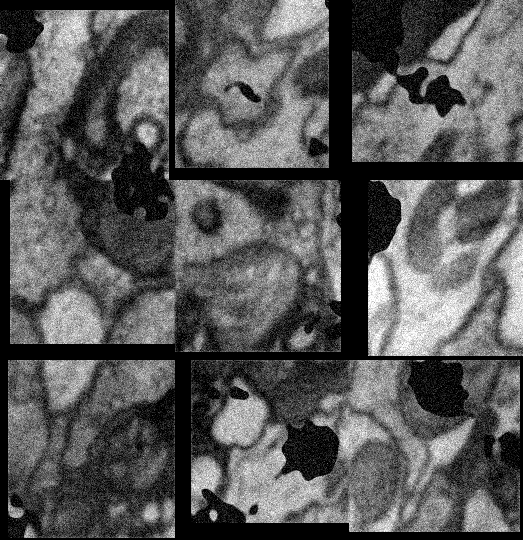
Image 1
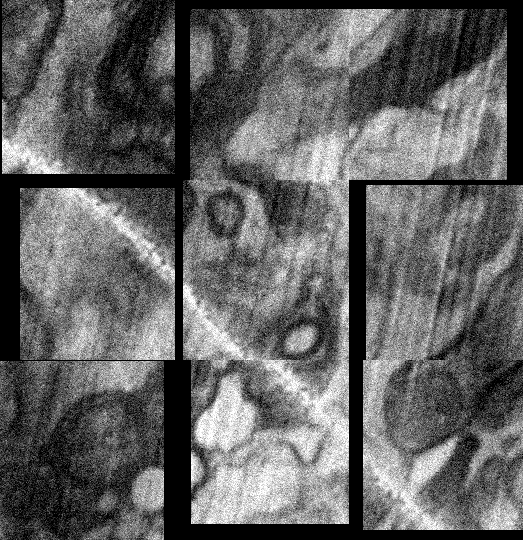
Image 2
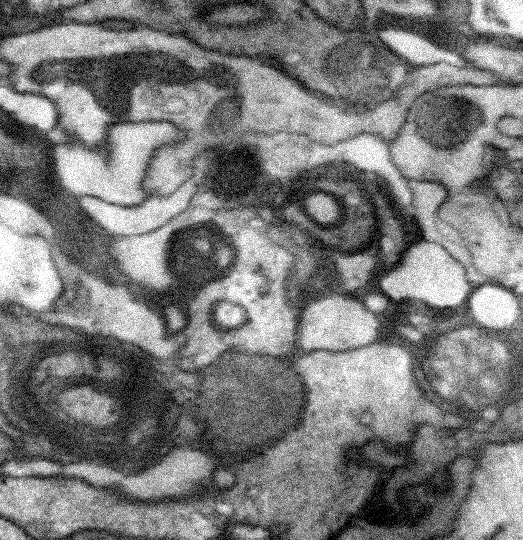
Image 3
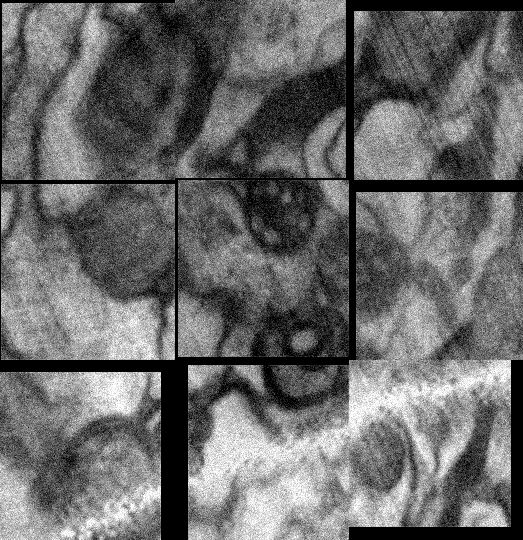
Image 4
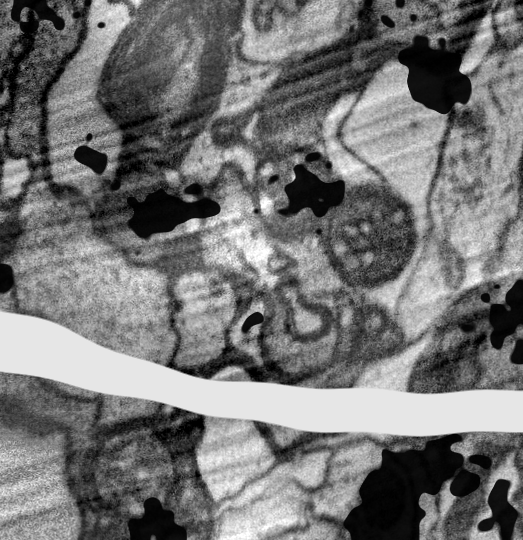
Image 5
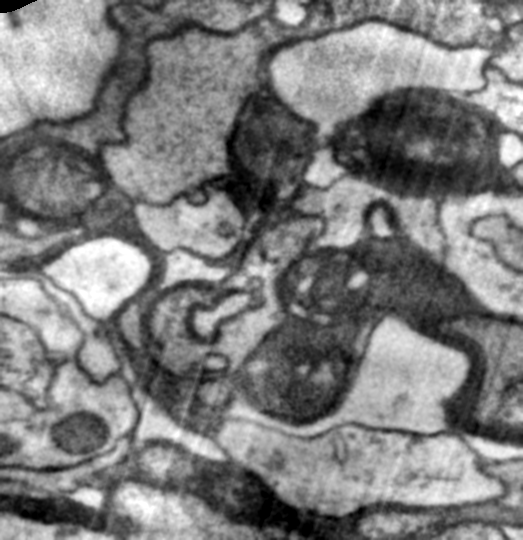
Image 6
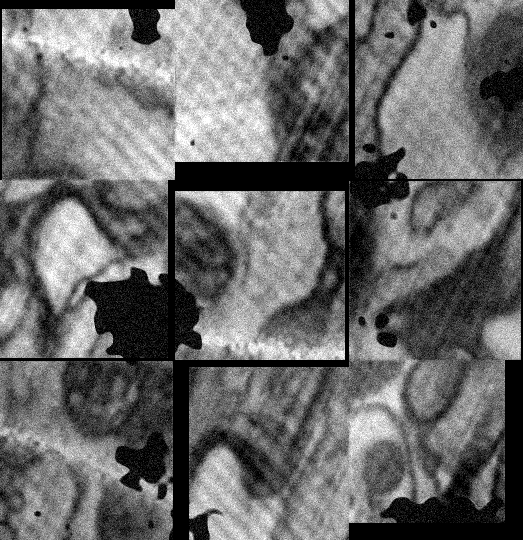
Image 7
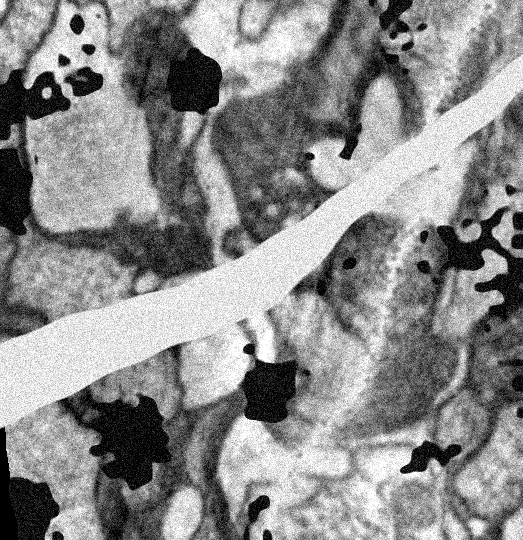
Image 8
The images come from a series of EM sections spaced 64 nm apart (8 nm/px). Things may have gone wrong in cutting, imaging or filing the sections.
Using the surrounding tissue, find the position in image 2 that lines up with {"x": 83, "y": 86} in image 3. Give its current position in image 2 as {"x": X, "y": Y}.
{"x": 465, "y": 157}

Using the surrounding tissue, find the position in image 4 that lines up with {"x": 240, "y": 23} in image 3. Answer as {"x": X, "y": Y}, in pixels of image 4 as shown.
{"x": 505, "y": 303}

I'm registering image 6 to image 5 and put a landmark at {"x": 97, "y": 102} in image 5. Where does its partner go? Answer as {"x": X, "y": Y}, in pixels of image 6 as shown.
{"x": 380, "y": 77}

